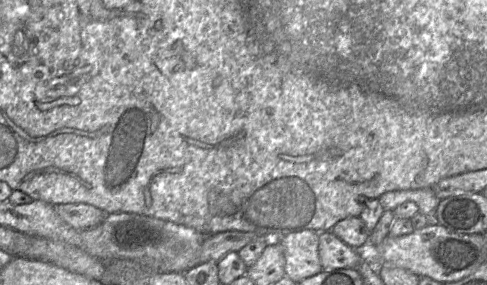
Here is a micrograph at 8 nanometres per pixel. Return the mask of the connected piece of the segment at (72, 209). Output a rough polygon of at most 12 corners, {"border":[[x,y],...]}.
{"border":[[86,203],[53,205],[75,230],[100,224],[106,213]]}

